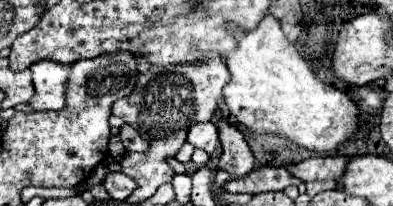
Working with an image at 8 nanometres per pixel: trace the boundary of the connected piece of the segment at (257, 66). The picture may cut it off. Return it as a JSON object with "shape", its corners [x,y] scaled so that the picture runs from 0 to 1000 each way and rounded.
{"shape":[[[672,83],[646,150],[611,160],[601,131],[585,131],[606,189],[606,238],[580,267],[575,316],[585,345],[585,403],[570,422],[570,500],[585,558],[621,617],[646,646],[707,655],[789,733],[845,733],[865,694],[885,684],[911,636],[911,519],[870,442],[819,403],[779,316],[753,228],[723,180],[712,112],[697,83]]]}

